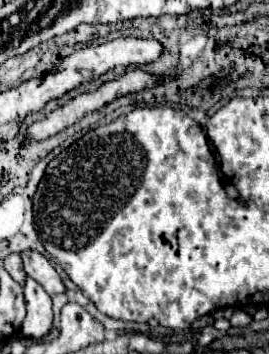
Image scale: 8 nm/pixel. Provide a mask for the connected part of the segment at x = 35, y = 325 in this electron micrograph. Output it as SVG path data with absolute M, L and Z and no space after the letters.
M27 278L25 302L27 302L27 316L21 324L21 336L43 338L45 334L49 334L53 326L51 296L43 290L39 282L35 282L33 278Z

